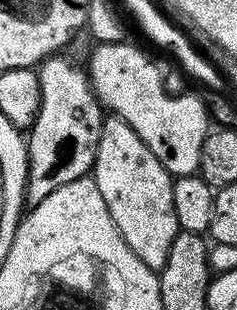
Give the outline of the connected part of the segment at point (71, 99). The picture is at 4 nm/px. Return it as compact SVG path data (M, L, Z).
M58 53L46 59L36 68L41 103L37 107L37 116L33 119L33 125L27 131L29 176L25 182L26 208L39 205L39 201L43 201L47 197L47 193L55 193L55 189L59 189L69 182L86 178L93 170L93 162L99 149L99 137L103 122L101 102L93 92L88 74L82 68L80 71L71 60L64 59L63 56L64 54Z

